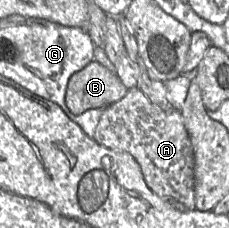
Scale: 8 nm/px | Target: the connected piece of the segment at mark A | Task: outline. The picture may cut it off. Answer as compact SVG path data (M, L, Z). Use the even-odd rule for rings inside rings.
M136 86L128 89L120 100L103 109L92 138L102 146L129 153L139 164L149 189L156 195L175 202L179 207L195 210L194 150L184 126L181 112L176 109L163 110L153 104Z

